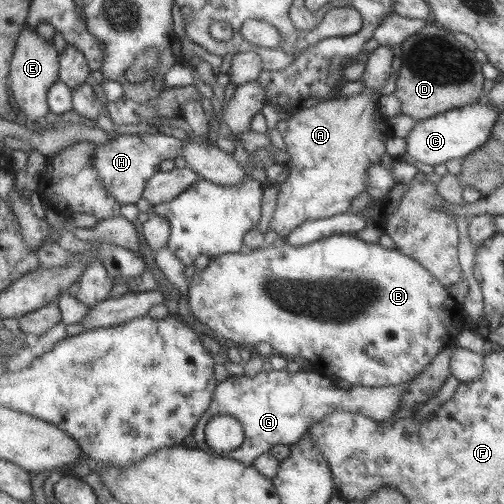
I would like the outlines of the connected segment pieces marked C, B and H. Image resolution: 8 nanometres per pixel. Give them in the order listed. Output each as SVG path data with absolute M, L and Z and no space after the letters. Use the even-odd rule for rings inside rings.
M479 101L433 117L428 116L426 119L417 120L414 123L414 128L405 138L405 152L408 152L414 160L434 167L438 164L444 164L450 159L464 159L489 139L499 112L500 110L491 104Z
M349 233L333 234L333 236L298 247L287 243L280 248L265 245L256 250L210 257L210 263L204 270L196 270L189 288L189 298L184 303L187 315L189 318L198 318L202 324L206 324L218 336L232 340L236 346L241 348L256 346L262 342L268 343L273 347L275 354L287 359L302 356L321 376L330 377L333 380L344 380L352 386L385 387L414 380L416 376L424 372L424 368L428 364L432 363L432 359L437 355L437 352L440 352L441 348L453 342L457 333L465 327L466 323L460 304L448 293L447 287L434 278L426 268L422 267L422 264L395 249L383 248L379 243L368 244L368 242L360 240L356 234Z
M157 132L118 135L112 141L97 145L93 165L99 170L106 190L120 204L137 204L141 199L145 184L161 168L163 160L182 161L185 141L175 138L171 133Z

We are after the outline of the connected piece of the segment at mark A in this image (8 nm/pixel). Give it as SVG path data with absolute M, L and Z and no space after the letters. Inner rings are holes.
M379 45L367 57L360 79L365 87L359 95L325 100L289 116L288 128L282 136L290 154L290 162L286 164L290 171L284 182L276 184L276 210L269 230L285 239L303 222L346 213L352 200L366 190L368 167L380 163L386 141L392 137L387 118L378 110L380 90L394 70L392 63L392 47Z

